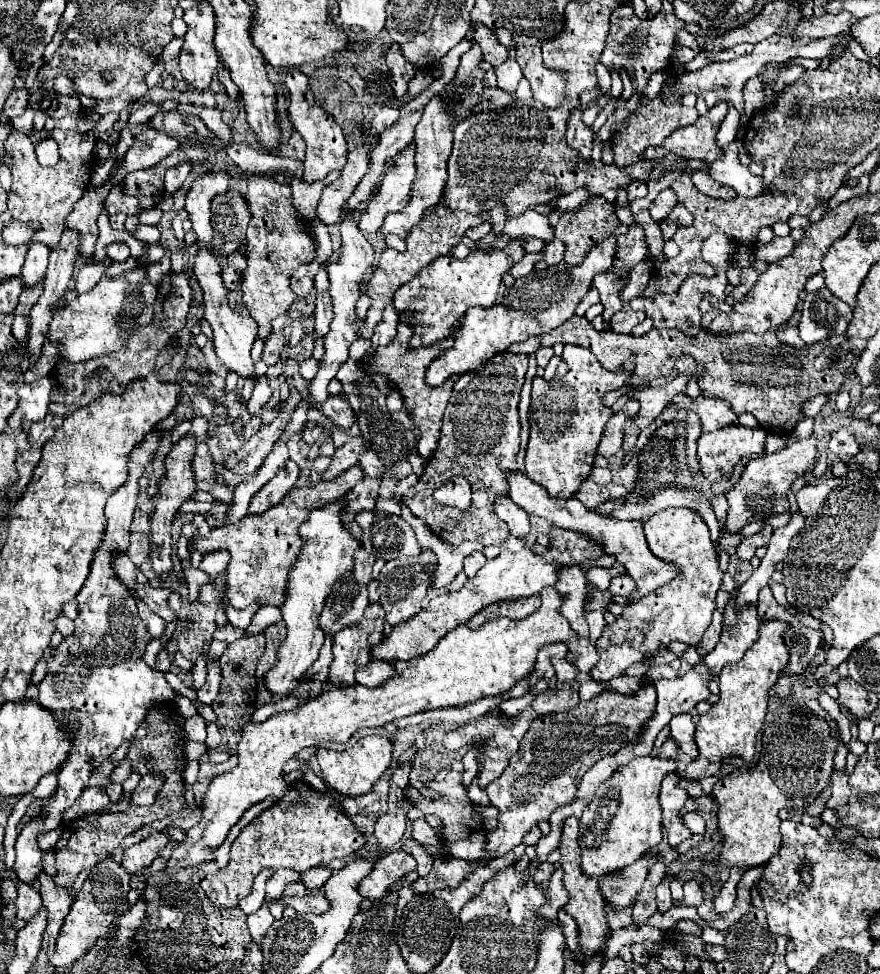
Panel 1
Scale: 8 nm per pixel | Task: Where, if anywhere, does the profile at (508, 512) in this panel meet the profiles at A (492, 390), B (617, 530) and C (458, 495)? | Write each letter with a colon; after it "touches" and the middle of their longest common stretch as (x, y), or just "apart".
A: touches (497, 515)
B: touches (518, 506)
C: apart

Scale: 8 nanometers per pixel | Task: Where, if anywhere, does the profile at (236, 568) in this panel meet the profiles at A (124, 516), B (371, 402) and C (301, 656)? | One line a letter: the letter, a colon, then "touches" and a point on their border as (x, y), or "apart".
A: apart
B: touches (358, 482)
C: touches (301, 544)

